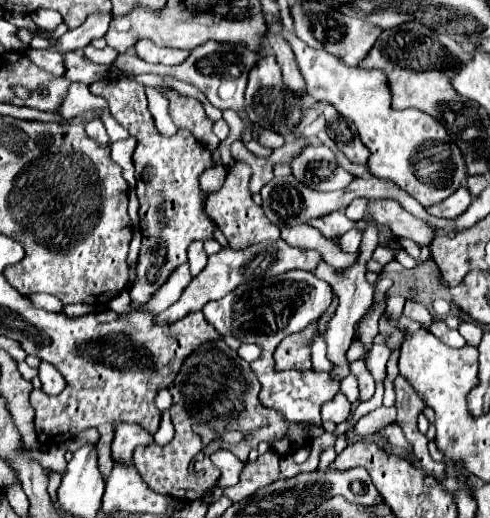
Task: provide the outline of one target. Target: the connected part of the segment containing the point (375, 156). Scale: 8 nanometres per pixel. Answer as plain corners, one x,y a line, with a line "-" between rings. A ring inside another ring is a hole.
280,28
280,36
290,44
300,74
306,82
306,92
324,104
332,104
342,118
354,122
362,144
370,150
368,168
374,176
394,180
400,188
412,194
424,208
444,202
466,178
464,158
454,140
450,140
444,126
420,110
396,112
390,108
390,92
386,88
386,74
382,70
362,70
342,64
326,50
306,46
296,34

